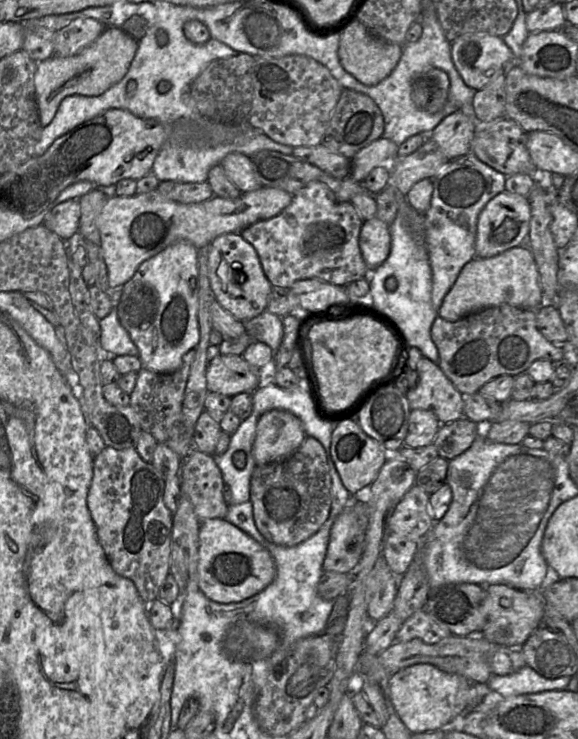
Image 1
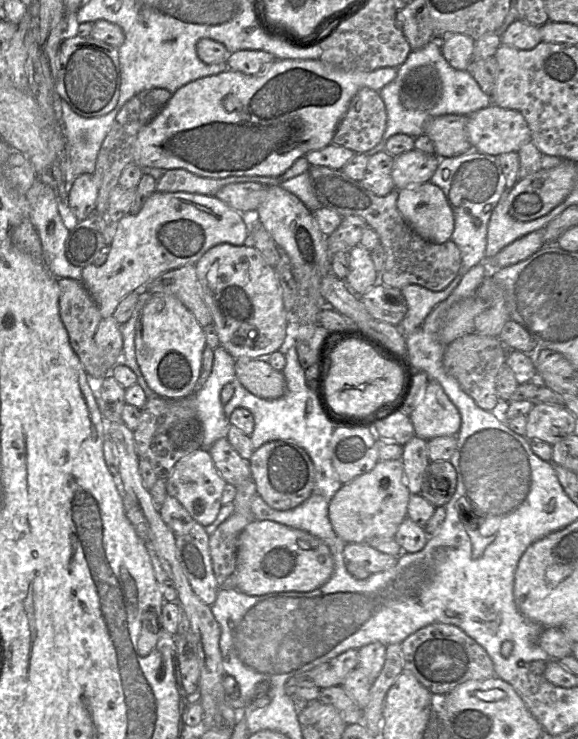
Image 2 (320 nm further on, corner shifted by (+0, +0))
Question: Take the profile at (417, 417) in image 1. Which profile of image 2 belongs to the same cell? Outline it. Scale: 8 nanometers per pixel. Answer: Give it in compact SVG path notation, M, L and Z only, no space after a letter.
M414 435L404 446L403 472L410 494L420 494L425 470L431 462L428 457L428 441Z

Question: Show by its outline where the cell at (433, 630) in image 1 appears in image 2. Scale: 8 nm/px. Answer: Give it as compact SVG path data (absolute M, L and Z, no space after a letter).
M433 623L409 635L401 644L403 672L411 673L435 698L442 698L470 680L495 676L486 650L463 630L452 624Z

